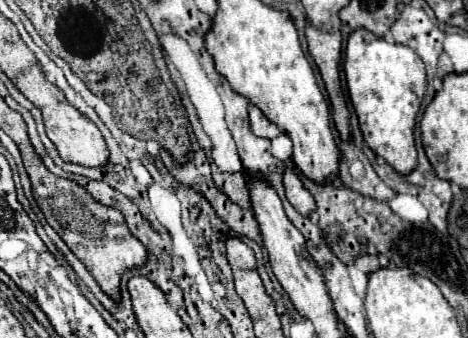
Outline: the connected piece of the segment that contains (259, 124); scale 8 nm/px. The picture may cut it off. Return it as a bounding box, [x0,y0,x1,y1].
[249,105,281,139]

